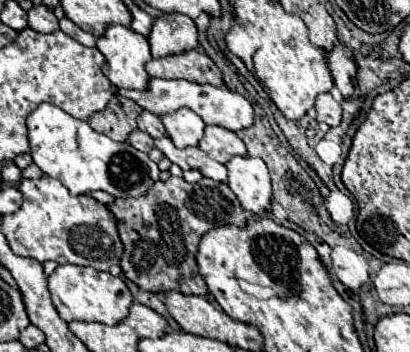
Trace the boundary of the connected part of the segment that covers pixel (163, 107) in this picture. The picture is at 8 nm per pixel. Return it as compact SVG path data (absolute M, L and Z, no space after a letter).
M150 78L146 90L124 90L124 88L118 90L116 88L114 92L116 92L116 96L126 96L126 98L134 100L138 106L142 106L144 110L148 110L152 114L158 114L158 116L186 106L186 108L194 110L206 124L216 124L216 126L222 126L222 128L232 130L232 132L250 128L254 124L252 104L244 96L228 90L226 86L216 88L216 86L210 86L210 84L196 84L196 82L188 82L188 80Z

